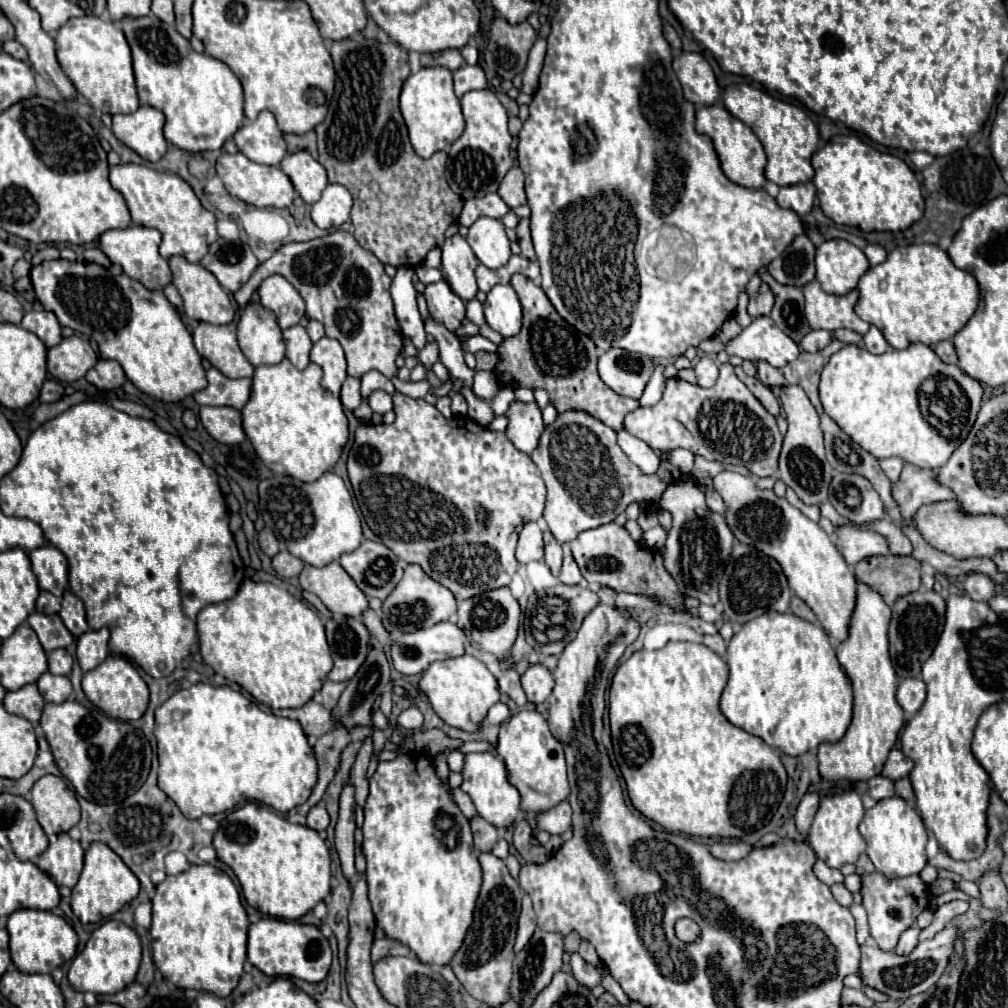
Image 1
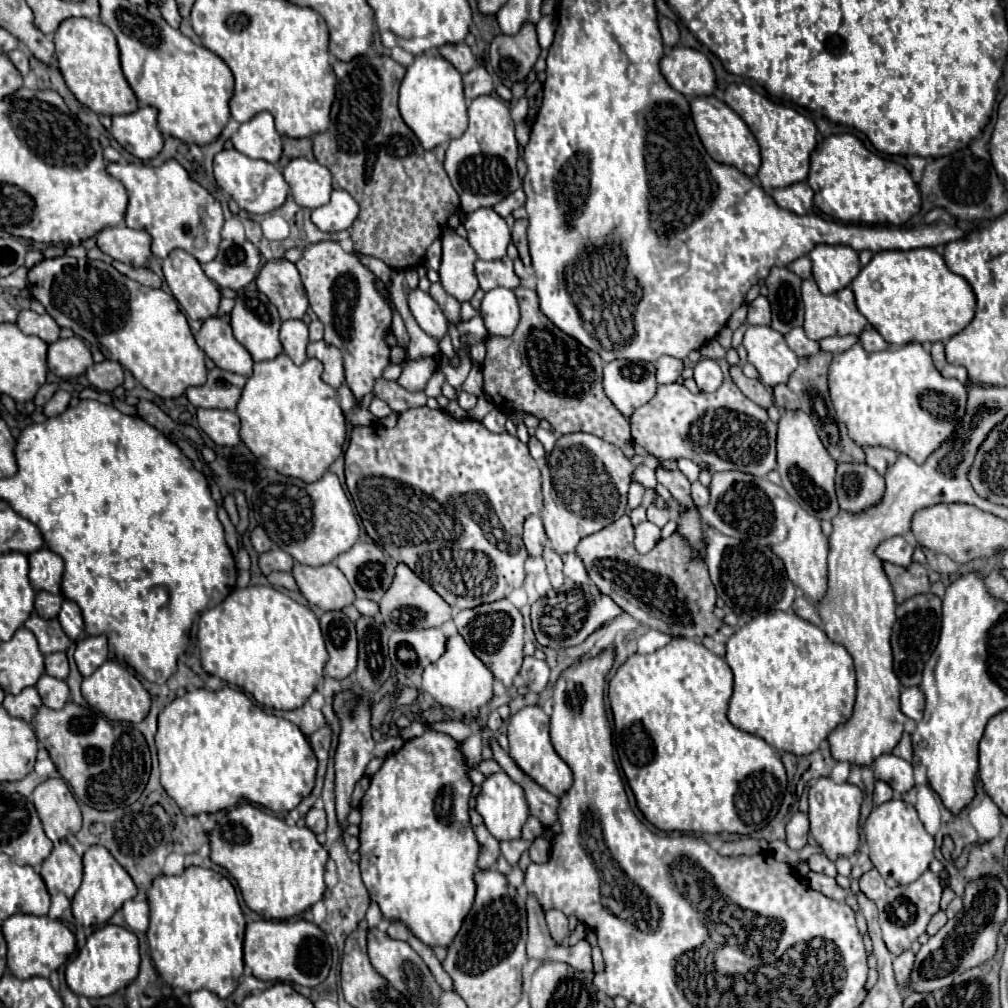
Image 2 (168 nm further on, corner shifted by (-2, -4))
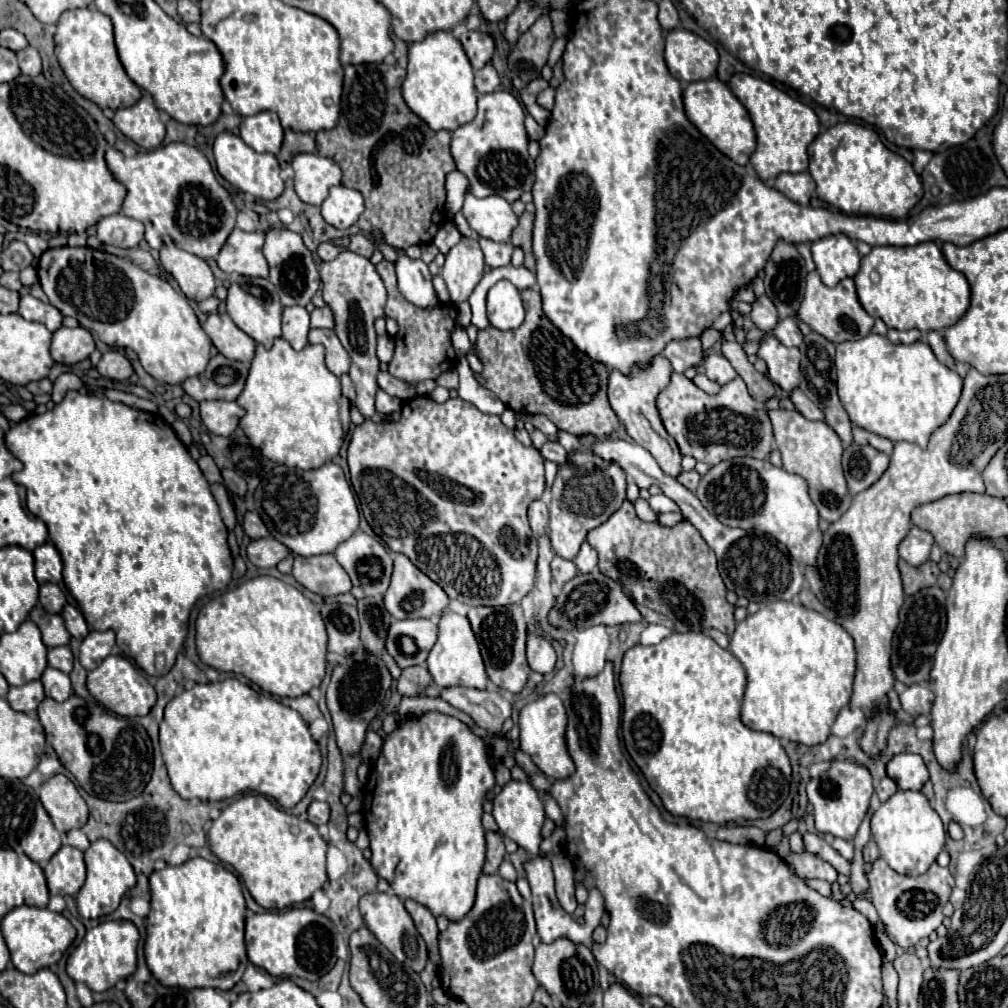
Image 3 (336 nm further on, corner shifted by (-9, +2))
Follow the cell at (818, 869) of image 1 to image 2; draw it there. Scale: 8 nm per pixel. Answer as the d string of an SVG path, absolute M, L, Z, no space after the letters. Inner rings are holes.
M811 854L811 856L809 856L809 866L811 866L813 872L827 874L827 876L831 876L831 878L837 876L835 864L833 864L827 856L823 856L823 854Z

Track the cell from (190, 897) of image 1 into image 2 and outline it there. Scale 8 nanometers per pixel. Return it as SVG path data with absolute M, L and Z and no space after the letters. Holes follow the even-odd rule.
M189 866L181 876L159 876L153 880L149 894L151 920L147 930L147 940L151 946L151 960L159 970L161 978L183 992L195 992L207 988L219 998L227 998L239 984L243 974L243 938L245 938L245 918L235 894L233 884L215 870Z

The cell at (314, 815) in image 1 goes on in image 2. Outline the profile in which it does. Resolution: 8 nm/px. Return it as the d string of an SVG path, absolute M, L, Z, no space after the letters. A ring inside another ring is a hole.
M311 808L311 810L307 812L305 820L307 820L307 828L311 828L315 834L325 832L325 828L327 828L325 812L323 812L323 810L319 810L319 808Z

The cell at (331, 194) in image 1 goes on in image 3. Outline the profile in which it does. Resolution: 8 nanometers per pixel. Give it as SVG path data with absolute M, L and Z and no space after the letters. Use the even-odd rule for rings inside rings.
M334 186L330 196L322 202L322 216L334 228L350 228L364 212L364 198L358 190L346 186Z

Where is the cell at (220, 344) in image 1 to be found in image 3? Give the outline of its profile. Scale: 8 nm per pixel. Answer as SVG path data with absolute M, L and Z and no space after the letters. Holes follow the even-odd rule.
M220 312L208 314L204 332L210 336L218 352L224 354L226 358L240 360L246 364L254 358L256 342L246 332L242 332L228 314L220 314Z

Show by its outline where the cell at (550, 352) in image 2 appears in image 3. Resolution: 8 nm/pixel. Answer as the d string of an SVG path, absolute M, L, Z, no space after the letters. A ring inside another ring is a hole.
M522 290L526 320L520 328L502 332L498 328L478 330L472 354L482 362L482 378L506 408L520 414L544 414L558 430L574 436L610 436L620 420L608 404L608 370L580 352L542 312L540 292Z

